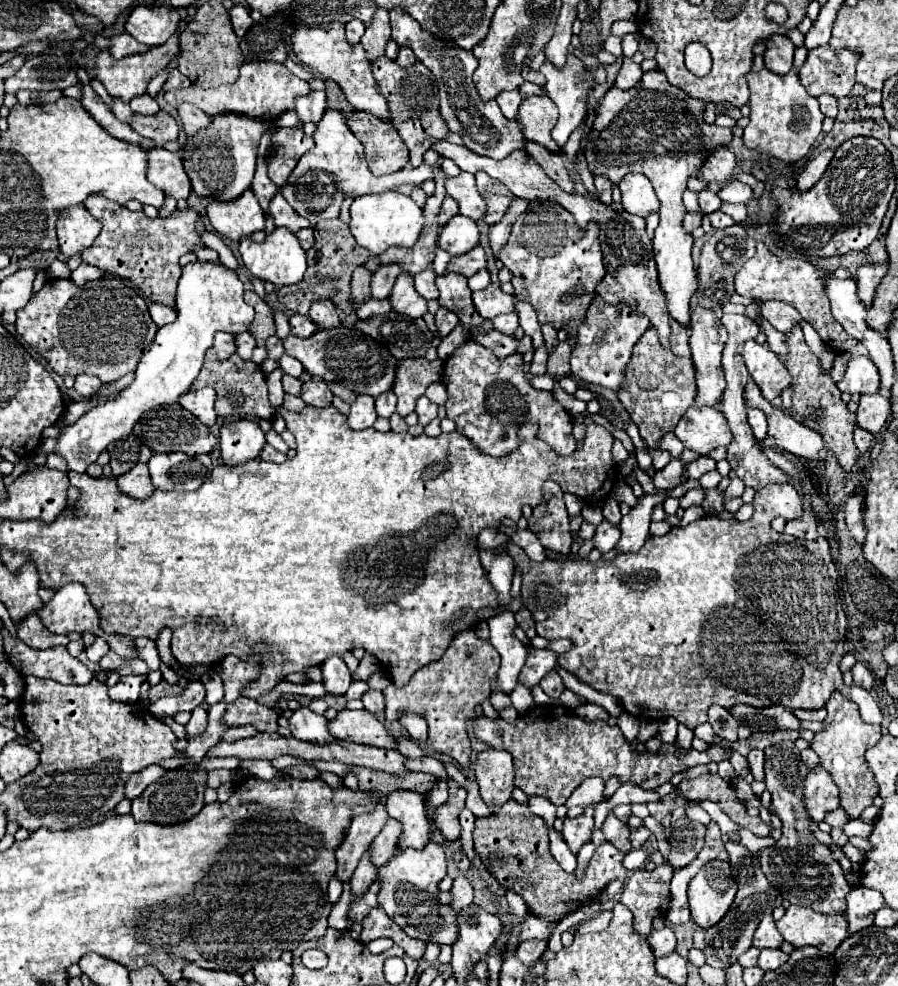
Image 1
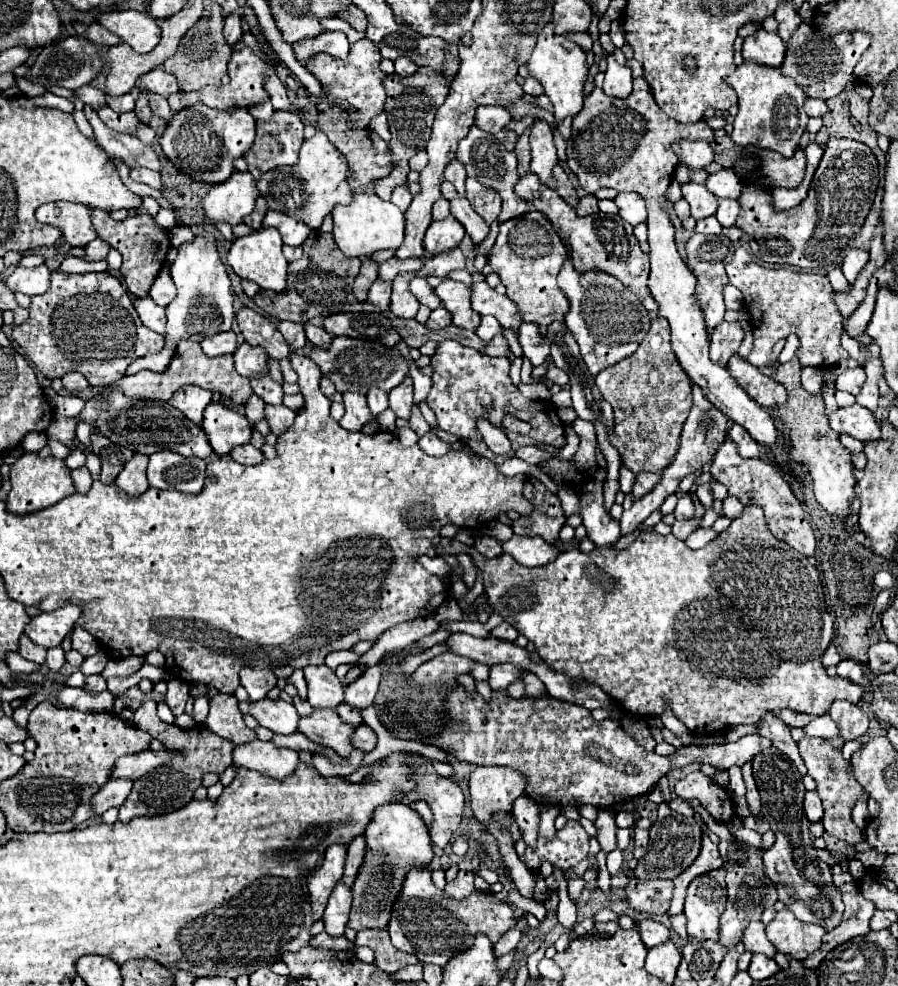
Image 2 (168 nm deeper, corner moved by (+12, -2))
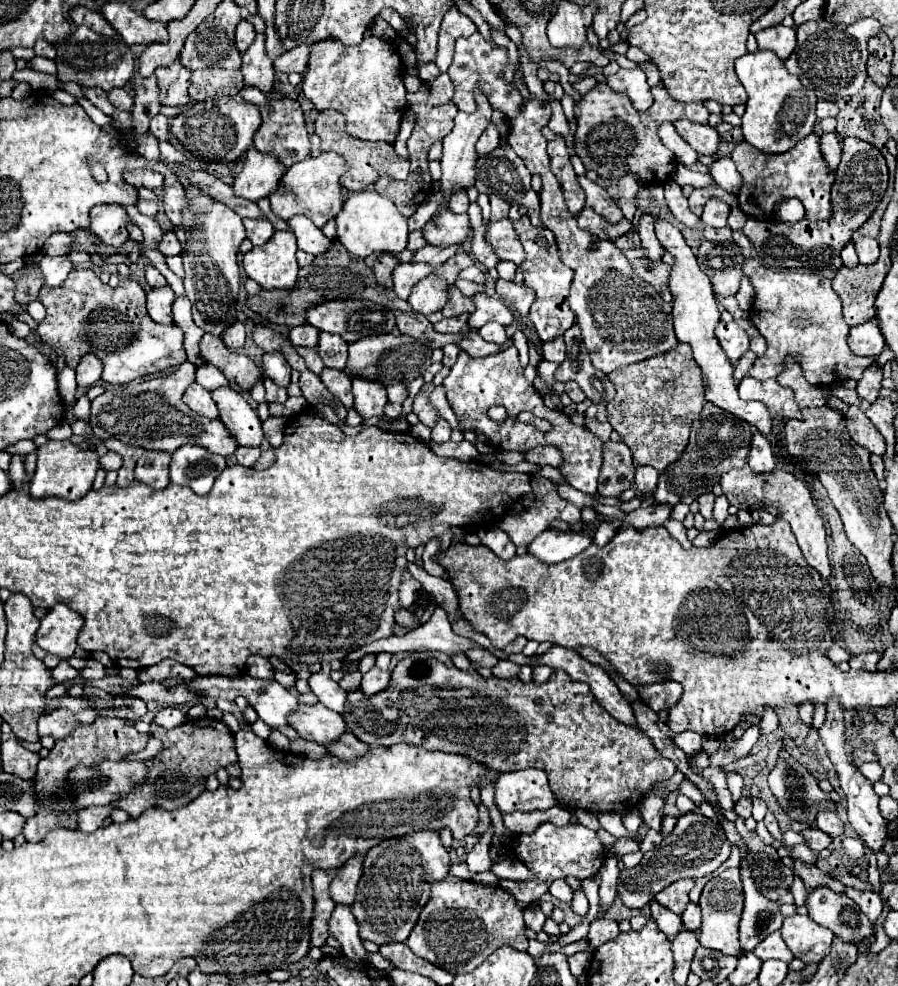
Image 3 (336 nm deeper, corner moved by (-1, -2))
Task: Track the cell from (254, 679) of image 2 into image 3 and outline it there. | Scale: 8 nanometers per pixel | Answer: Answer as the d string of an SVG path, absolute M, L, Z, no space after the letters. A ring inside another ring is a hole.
M251 655L247 659L247 675L255 679L273 679L273 665L265 657Z

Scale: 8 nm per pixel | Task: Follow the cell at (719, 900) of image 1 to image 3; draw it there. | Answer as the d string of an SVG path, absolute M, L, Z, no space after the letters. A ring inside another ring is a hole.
M727 869L721 875L713 877L703 887L699 905L701 905L701 911L703 911L699 943L707 949L721 951L723 955L739 957L743 953L739 949L739 919L741 919L741 909L743 909L743 887L741 887L739 869Z

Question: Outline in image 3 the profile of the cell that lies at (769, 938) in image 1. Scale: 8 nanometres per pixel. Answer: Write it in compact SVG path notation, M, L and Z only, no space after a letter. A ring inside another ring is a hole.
M779 931L767 935L753 951L761 961L767 961L767 959L779 959L779 961L785 961L785 963L791 963L793 961L793 953L787 949L783 937Z

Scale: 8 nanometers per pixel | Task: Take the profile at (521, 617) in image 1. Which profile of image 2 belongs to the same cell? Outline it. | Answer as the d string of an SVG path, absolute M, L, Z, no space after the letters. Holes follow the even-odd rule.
M502 623L496 629L492 629L492 635L498 639L506 639L506 641L514 641L518 637L518 631L510 625L510 623Z

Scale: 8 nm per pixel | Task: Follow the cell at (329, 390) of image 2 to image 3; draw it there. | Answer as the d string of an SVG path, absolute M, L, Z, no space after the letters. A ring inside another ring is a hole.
M323 369L319 379L323 381L323 385L337 397L341 399L341 403L349 409L353 407L353 397L351 397L351 377L347 377L345 371L337 371L337 369Z

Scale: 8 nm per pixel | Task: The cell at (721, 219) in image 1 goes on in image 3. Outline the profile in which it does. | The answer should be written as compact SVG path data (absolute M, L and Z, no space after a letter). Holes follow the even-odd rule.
M705 227L705 239L715 241L715 243L731 243L731 227L721 227L721 229L711 229Z

